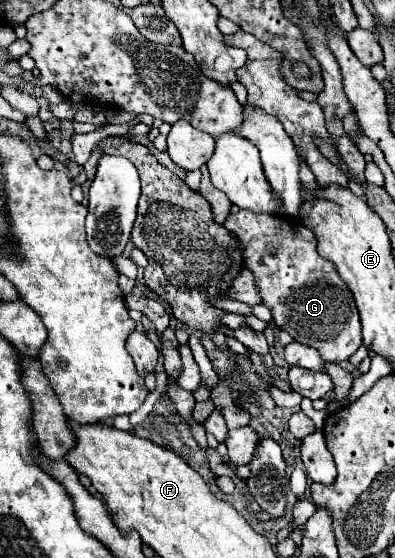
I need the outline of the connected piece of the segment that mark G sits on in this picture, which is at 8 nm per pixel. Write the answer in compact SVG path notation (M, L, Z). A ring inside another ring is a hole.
M240 210L224 222L242 244L246 268L254 274L262 304L272 310L274 324L296 342L318 350L326 362L348 360L362 344L360 316L352 292L338 276L336 266L316 252L316 236L300 220Z

